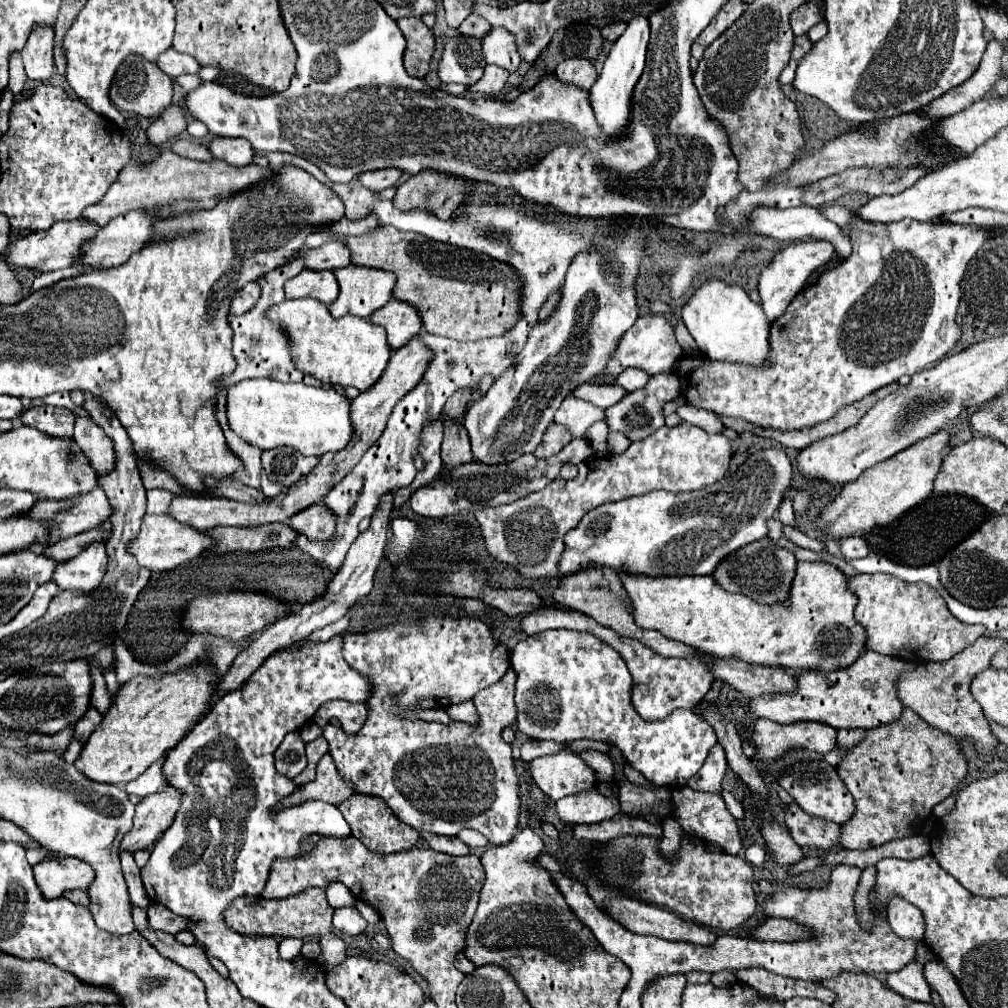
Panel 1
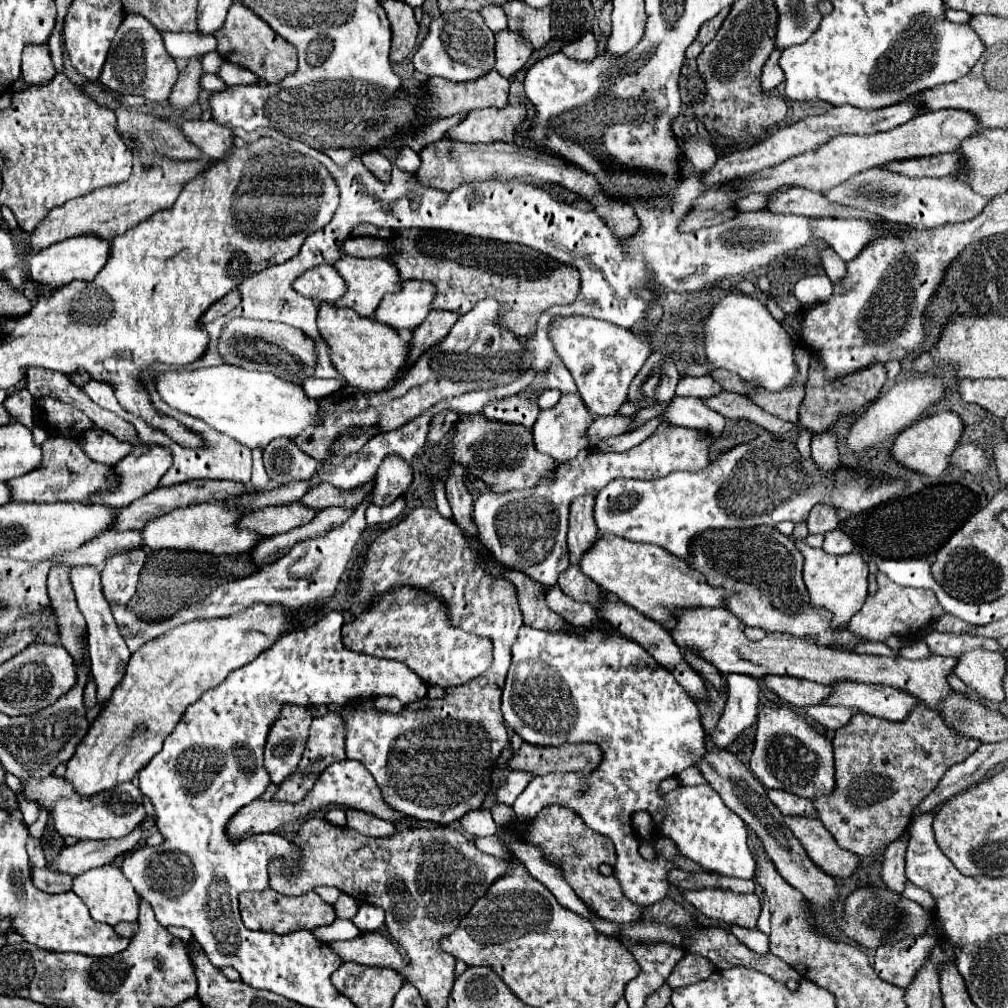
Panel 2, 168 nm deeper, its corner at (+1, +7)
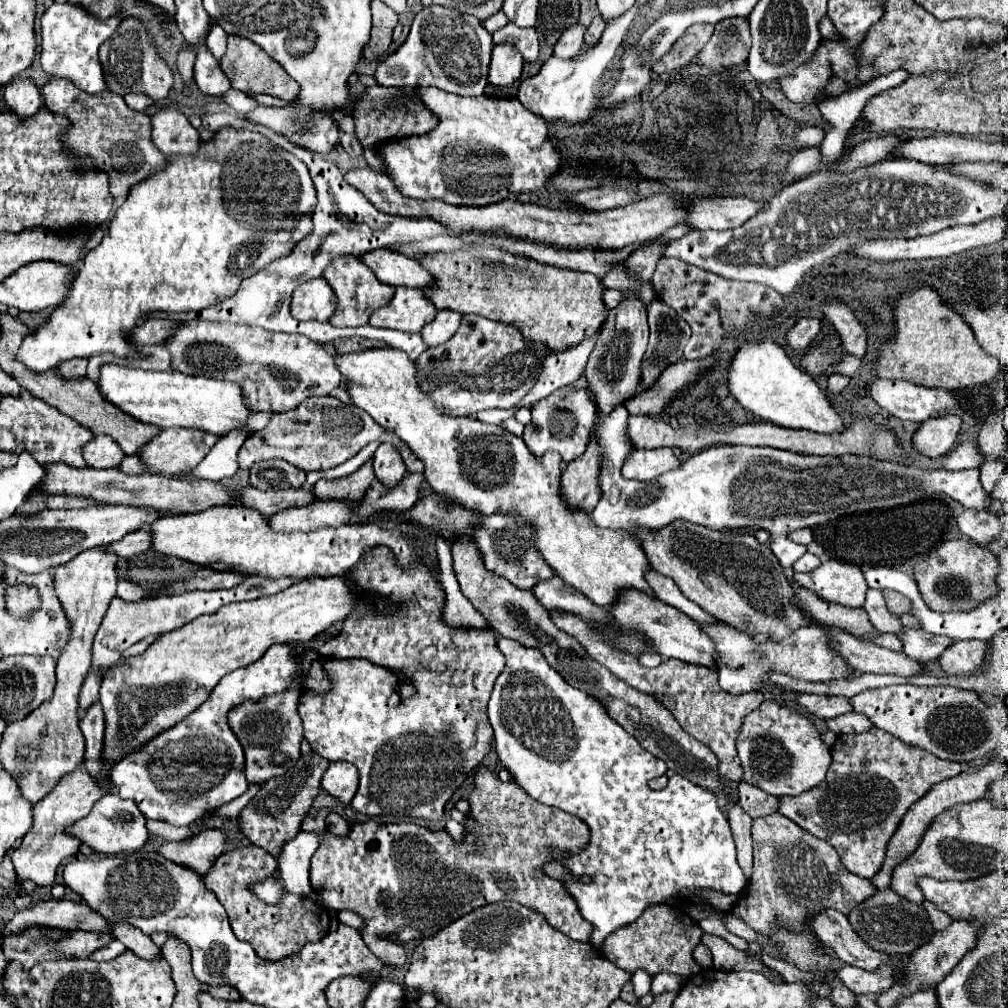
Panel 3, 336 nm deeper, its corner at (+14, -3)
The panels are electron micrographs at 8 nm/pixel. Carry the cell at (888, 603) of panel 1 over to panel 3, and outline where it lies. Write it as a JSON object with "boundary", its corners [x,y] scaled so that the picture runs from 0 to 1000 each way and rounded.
{"boundary":[[[877,584],[875,590],[877,590],[877,594],[879,594],[881,606],[883,606],[887,612],[895,612],[897,608],[903,608],[903,606],[905,606],[905,598],[903,598],[897,590],[893,590],[893,588],[889,588],[889,586],[881,586],[881,584]]]}

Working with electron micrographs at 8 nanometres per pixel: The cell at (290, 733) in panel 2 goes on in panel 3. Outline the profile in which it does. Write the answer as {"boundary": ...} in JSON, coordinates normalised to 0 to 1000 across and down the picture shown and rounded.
{"boundary":[[[290,680],[290,686],[282,689],[268,689],[254,697],[240,697],[228,709],[228,721],[238,733],[244,747],[244,773],[248,779],[260,779],[270,771],[276,771],[294,759],[298,751],[298,733],[300,733],[300,715],[296,709],[298,682]]]}

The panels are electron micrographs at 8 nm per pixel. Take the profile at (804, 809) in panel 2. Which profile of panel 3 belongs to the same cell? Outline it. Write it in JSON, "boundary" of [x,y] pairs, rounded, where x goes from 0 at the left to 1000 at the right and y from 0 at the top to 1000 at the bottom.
{"boundary":[[[734,777],[732,797],[746,813],[766,809],[774,801],[774,793],[770,793],[768,789],[762,789],[760,785],[754,785],[752,781],[746,781],[742,777]]]}

